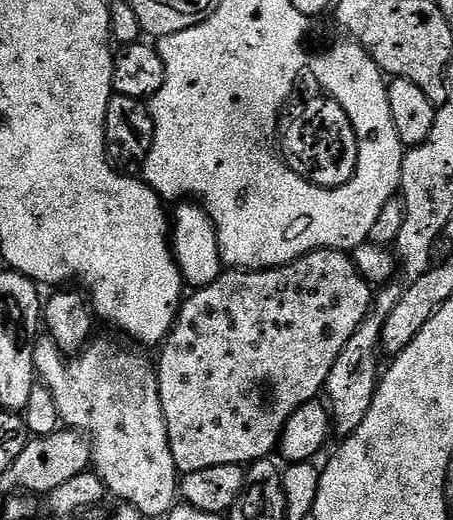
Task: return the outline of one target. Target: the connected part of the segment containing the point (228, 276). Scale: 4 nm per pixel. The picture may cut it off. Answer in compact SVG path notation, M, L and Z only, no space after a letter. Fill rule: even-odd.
M313 250L304 258L298 258L296 262L290 262L287 266L276 266L274 270L231 268L220 274L216 282L200 285L196 290L199 291L192 298L191 295L184 297L183 305L179 307L179 315L175 318L175 327L163 339L158 351L159 358L157 357L161 408L165 416L169 448L173 452L173 460L180 475L201 472L201 468L217 468L217 464L243 466L256 462L259 458L274 455L287 422L306 402L314 402L324 393L329 374L337 364L337 356L341 356L345 344L349 344L349 336L353 336L353 332L361 328L373 305L372 284L367 282L355 266L352 255L342 250Z

